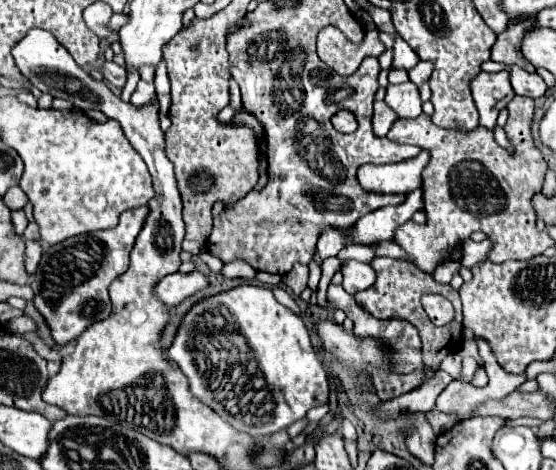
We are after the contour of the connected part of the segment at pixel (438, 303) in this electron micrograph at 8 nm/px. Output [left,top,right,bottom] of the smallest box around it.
[421,294,453,326]

